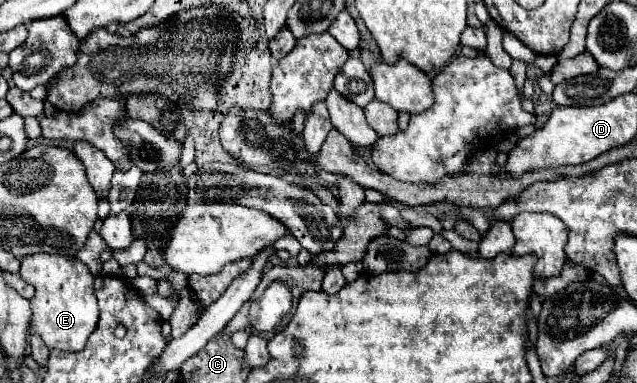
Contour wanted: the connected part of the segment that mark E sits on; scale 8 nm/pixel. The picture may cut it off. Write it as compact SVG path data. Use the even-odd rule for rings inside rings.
M32 254L22 258L20 276L36 288L32 304L30 330L40 334L48 348L78 352L86 346L88 336L96 330L98 302L94 296L94 276L84 262L74 256Z

